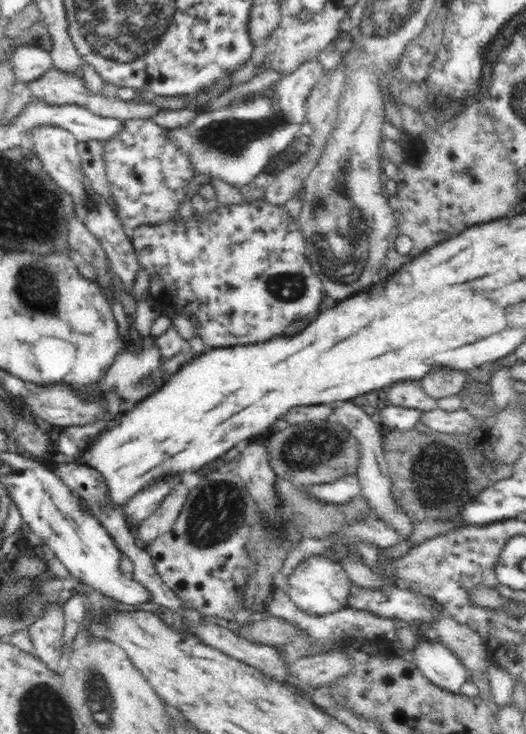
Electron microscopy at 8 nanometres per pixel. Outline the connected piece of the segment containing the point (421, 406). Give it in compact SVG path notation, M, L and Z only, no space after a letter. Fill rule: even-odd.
M407 380L390 385L386 391L387 404L415 408L421 411L431 411L438 406L436 398L428 395L420 381Z

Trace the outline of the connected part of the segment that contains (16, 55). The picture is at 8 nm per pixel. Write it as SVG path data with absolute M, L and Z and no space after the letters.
M17 43L12 51L10 65L14 69L14 76L20 82L36 80L48 69L53 68L51 54L39 45L22 45Z

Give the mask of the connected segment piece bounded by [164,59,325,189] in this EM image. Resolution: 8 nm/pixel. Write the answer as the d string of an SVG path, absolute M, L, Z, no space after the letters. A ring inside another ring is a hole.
M317 59L303 62L294 72L283 75L252 98L235 99L225 108L212 112L201 109L188 126L164 128L166 135L188 155L197 174L224 180L239 189L257 184L264 181L262 172L270 158L286 152L290 143L300 137L301 124L307 120L304 103L324 72Z

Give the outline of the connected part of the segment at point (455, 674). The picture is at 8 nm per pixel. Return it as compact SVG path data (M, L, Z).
M419 638L411 652L415 666L436 687L458 695L470 678L467 667L438 640Z

